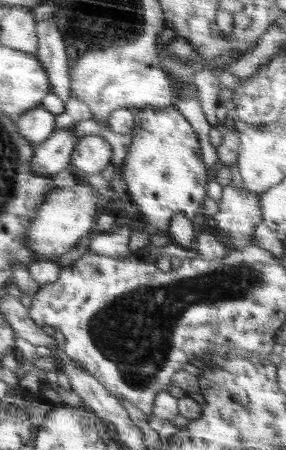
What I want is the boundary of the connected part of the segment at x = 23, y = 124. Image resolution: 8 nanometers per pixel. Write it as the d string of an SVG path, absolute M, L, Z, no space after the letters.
M40 104L20 116L16 120L16 126L19 132L33 146L36 146L42 144L51 136L52 132L55 132L54 122L56 122L56 115Z

